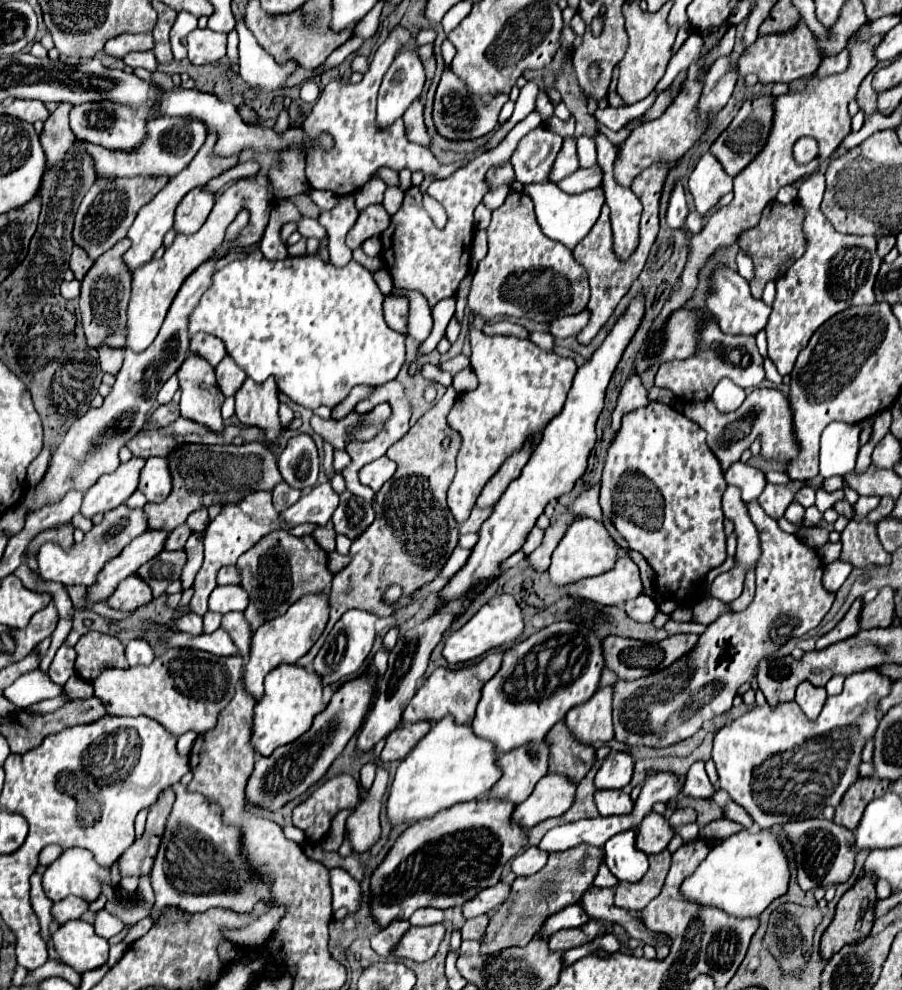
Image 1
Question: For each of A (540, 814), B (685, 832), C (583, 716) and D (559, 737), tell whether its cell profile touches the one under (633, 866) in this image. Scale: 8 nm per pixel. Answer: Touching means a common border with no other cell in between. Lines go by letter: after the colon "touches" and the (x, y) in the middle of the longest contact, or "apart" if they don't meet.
A: apart
B: apart
C: apart
D: apart

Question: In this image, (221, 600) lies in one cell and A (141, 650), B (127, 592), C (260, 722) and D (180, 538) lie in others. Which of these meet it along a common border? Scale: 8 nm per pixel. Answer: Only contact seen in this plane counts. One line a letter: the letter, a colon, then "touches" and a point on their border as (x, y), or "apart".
A: apart
B: apart
C: apart
D: apart

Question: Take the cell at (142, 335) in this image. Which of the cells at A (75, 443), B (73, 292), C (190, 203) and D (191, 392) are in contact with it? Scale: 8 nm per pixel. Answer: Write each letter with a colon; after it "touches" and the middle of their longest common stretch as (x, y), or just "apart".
A: touches (169, 307)
B: apart
C: touches (202, 226)
D: apart

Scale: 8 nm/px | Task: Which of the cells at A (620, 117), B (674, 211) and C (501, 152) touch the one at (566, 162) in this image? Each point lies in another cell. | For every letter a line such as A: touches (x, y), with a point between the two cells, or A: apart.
A: apart
B: apart
C: apart

